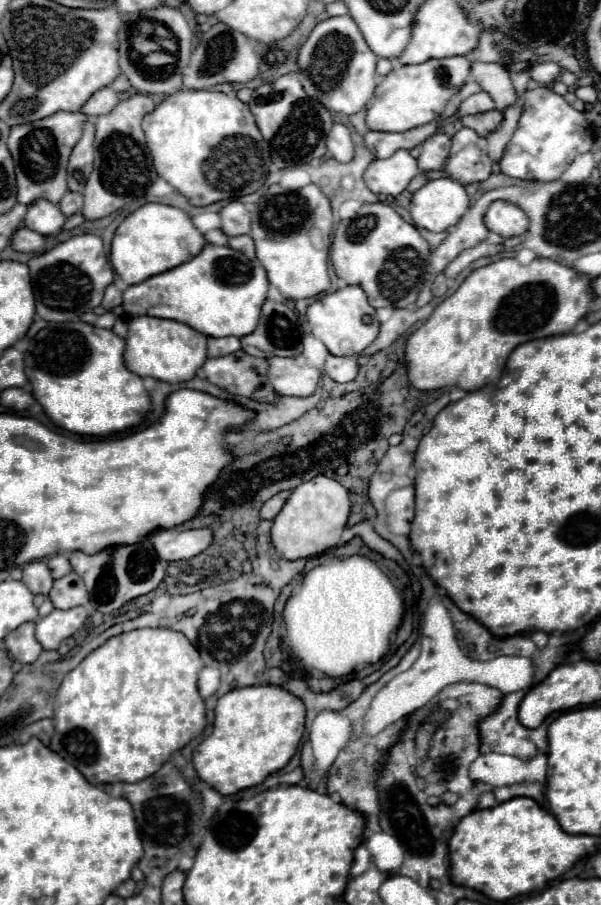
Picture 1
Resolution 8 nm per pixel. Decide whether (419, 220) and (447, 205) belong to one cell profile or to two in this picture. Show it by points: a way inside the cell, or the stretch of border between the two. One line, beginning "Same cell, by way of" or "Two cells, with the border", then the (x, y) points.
Same cell, by way of (430, 210)

